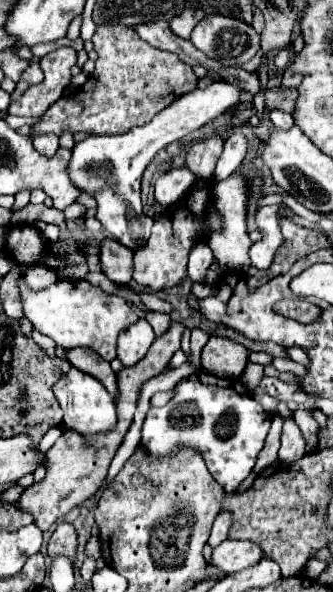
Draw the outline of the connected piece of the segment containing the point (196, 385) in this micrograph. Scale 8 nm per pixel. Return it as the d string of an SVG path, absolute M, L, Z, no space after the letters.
M197 374L181 378L173 392L173 398L163 408L149 408L139 446L151 458L173 458L181 448L199 452L213 478L231 494L255 466L271 426L269 412L253 396L209 384Z

